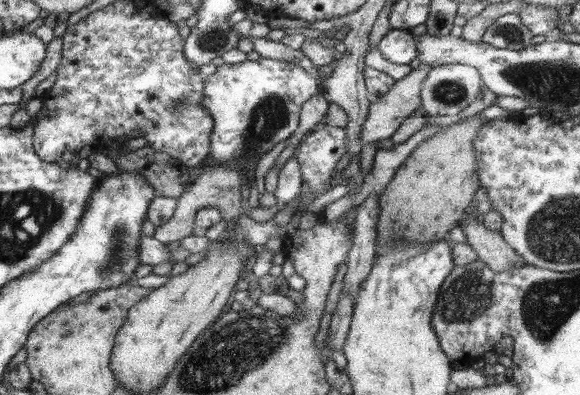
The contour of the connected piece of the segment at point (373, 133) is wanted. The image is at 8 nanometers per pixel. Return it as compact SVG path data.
M420 64L417 70L411 70L405 79L396 81L385 94L371 99L368 108L368 115L363 123L361 130L361 143L368 145L376 143L382 139L391 139L392 135L397 131L403 120L412 116L415 111L419 111L422 106L420 92L423 88L423 82L427 79L427 73L433 69L433 64Z

